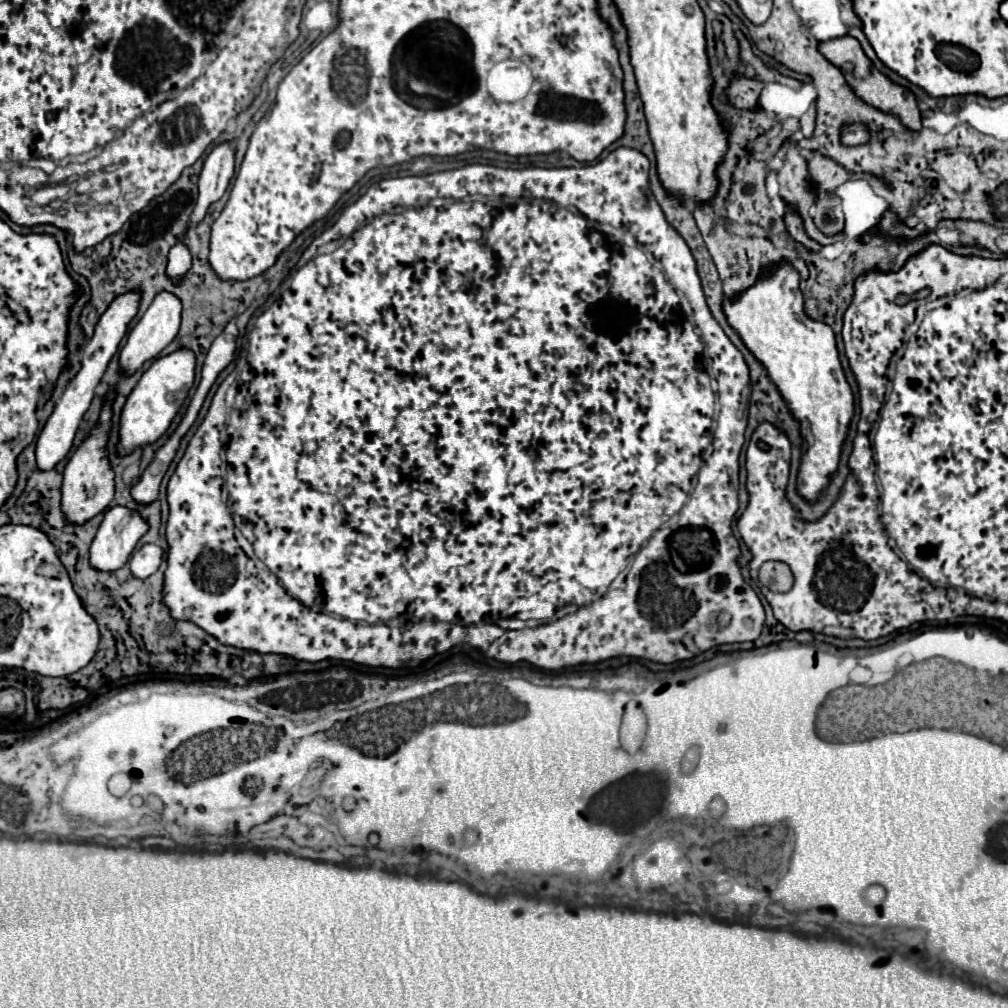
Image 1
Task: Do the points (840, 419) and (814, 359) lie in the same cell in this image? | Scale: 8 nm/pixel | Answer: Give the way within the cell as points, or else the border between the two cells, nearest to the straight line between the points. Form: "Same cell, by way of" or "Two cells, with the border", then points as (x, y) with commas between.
Same cell, by way of (843, 417)

